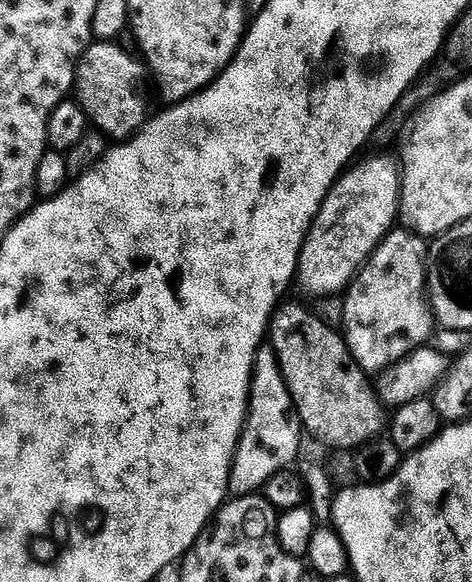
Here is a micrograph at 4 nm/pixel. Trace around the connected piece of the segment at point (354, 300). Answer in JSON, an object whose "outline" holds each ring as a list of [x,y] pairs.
{"outline":[[[403,227],[393,228],[381,241],[380,246],[372,252],[372,256],[360,268],[359,273],[352,278],[352,283],[346,290],[342,301],[342,336],[347,341],[354,359],[369,375],[383,373],[385,369],[392,368],[410,356],[414,350],[429,344],[428,336],[432,333],[432,325],[434,329],[434,318],[426,296],[426,258],[429,248],[429,242],[420,234]]]}

